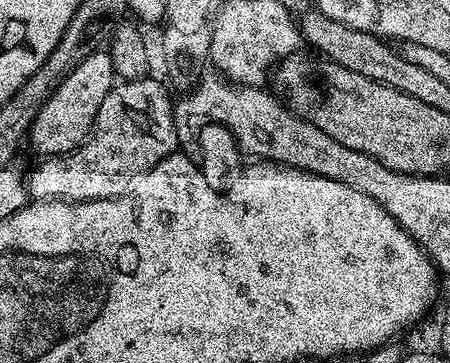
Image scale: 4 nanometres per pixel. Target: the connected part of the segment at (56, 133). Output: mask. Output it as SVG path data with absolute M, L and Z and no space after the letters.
M108 52L87 55L87 59L70 71L57 85L56 91L41 104L27 134L28 144L33 144L34 151L45 157L59 157L78 149L85 144L85 138L93 129L95 115L114 84L115 74Z

